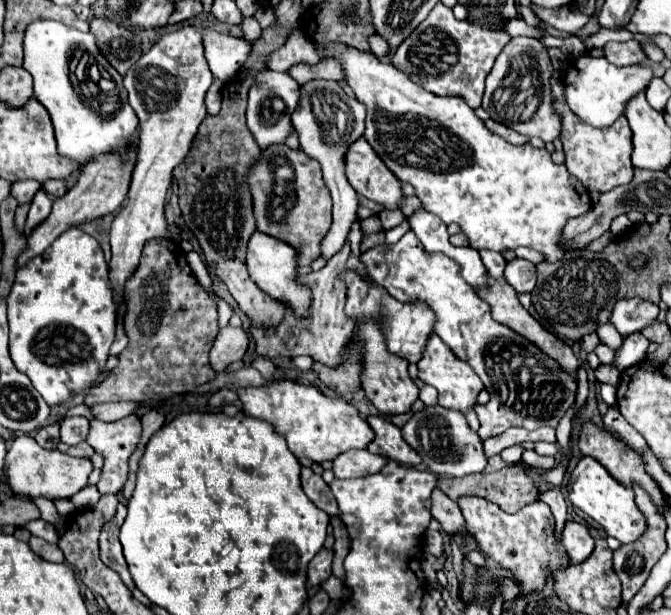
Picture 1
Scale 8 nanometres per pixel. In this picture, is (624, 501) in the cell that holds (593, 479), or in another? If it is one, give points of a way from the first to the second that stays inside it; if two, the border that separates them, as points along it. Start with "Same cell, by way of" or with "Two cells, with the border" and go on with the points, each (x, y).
Same cell, by way of (596, 497)

